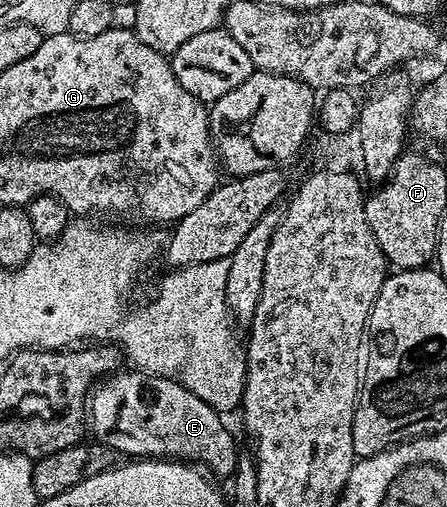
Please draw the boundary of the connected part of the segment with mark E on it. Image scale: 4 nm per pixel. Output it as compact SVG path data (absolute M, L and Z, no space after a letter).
M136 369L118 370L102 378L92 388L87 400L87 427L96 442L115 449L125 457L148 457L184 461L190 465L206 463L217 475L232 476L237 469L239 452L231 432L225 428L222 412L217 411L207 401L199 401L182 383L162 375L149 375Z

